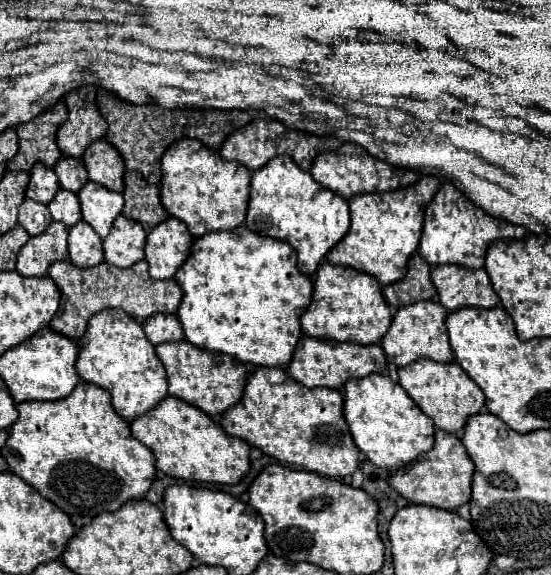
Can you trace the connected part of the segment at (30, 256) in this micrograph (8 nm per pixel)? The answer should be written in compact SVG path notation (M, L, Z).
M50 223L50 227L32 237L18 255L16 271L24 277L46 277L54 261L68 259L68 227Z

